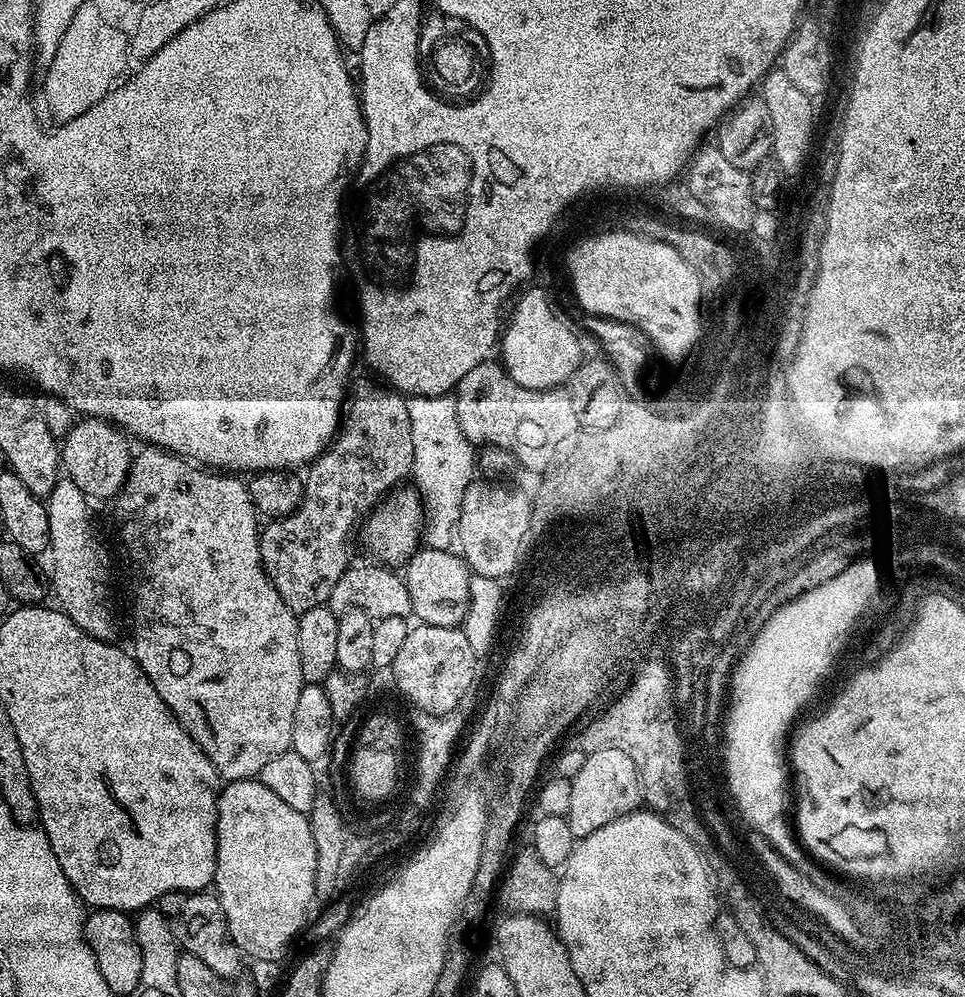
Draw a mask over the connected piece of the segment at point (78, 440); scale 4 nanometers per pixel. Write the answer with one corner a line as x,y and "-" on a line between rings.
86,416
77,419
64,437
59,449
59,463
67,479
72,480
86,497
93,501
111,501
123,488
128,477
128,467
132,465
133,453
128,452
128,443
129,437
115,424
99,420
96,416

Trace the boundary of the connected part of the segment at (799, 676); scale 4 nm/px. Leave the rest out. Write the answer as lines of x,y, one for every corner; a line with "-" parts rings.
860,564
860,568
852,568
852,572
844,572
840,580
832,580
832,584
824,584
820,592
812,592
812,596
804,596
796,608
788,608
788,616
776,617
772,620
772,636
760,636
756,640
756,648
748,652
748,660
740,664
740,672
736,672
736,704
732,704
732,720
728,720
728,772
732,772
732,788
736,788
741,811
739,815
749,824
751,831
773,845
784,859
797,868
806,877
812,877
821,889
836,895
843,890
837,883
835,875
822,872
817,861
802,847
797,833
794,831
794,820
790,815
790,760
786,755
786,745
790,740
790,729
796,723
796,715
800,704
812,696
812,688
820,684
820,676
832,674
832,660
836,660
836,652
840,652
840,644
851,636
856,616
863,611
865,604
875,593
877,570
869,564

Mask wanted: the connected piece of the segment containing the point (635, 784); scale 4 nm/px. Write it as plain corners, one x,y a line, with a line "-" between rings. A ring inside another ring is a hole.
601,748
590,751
582,762
582,770
572,780
570,810
567,817
570,822
570,834
576,841
602,830
610,822
628,816
641,807
641,785
638,770
632,768
628,757
620,752
604,752

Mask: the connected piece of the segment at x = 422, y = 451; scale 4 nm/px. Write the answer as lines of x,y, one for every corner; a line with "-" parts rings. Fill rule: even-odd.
408,396
405,397
405,407
408,415
408,436
414,442
414,480
422,493
424,506
424,522
422,525
422,540
430,548
453,547
460,531
460,517
464,515
464,498
468,488
478,476
478,452
460,424
455,399
446,396

